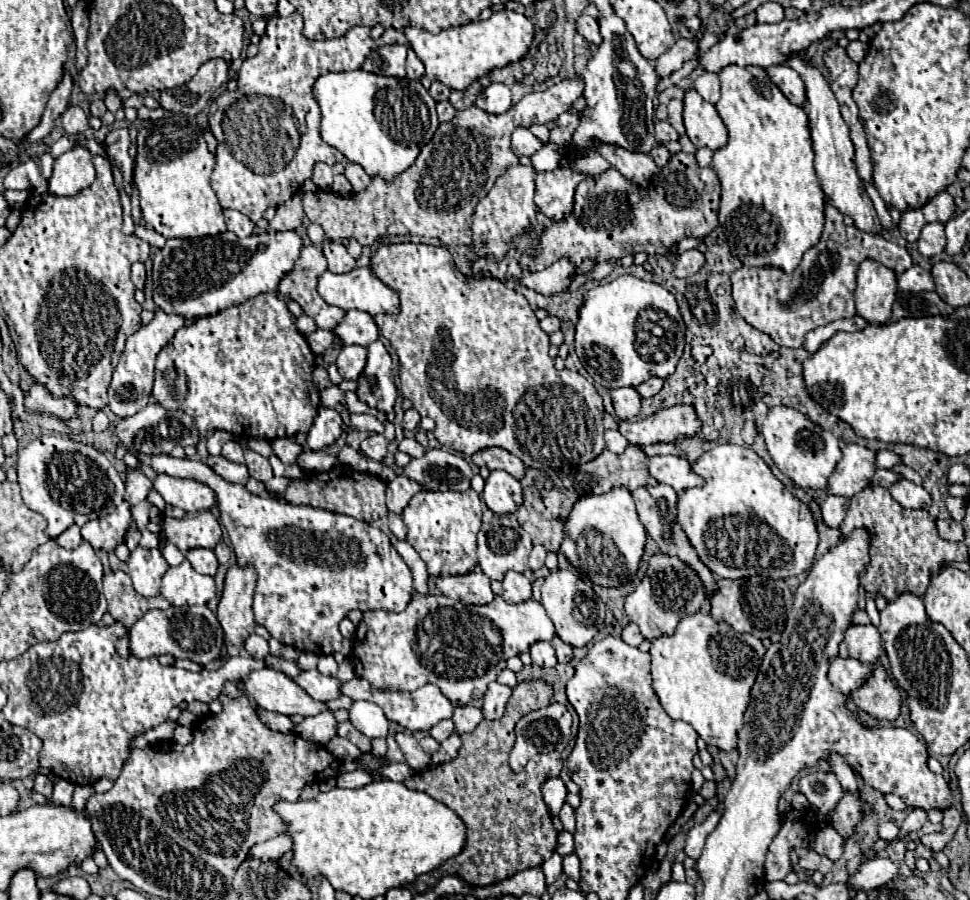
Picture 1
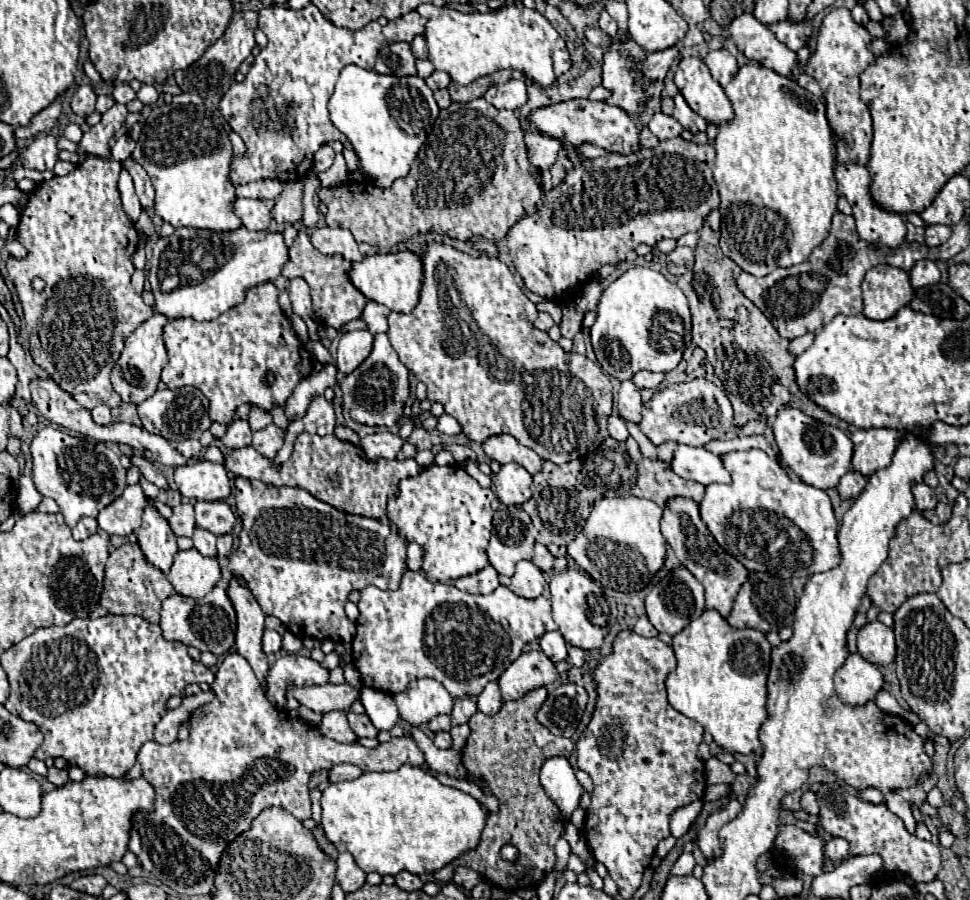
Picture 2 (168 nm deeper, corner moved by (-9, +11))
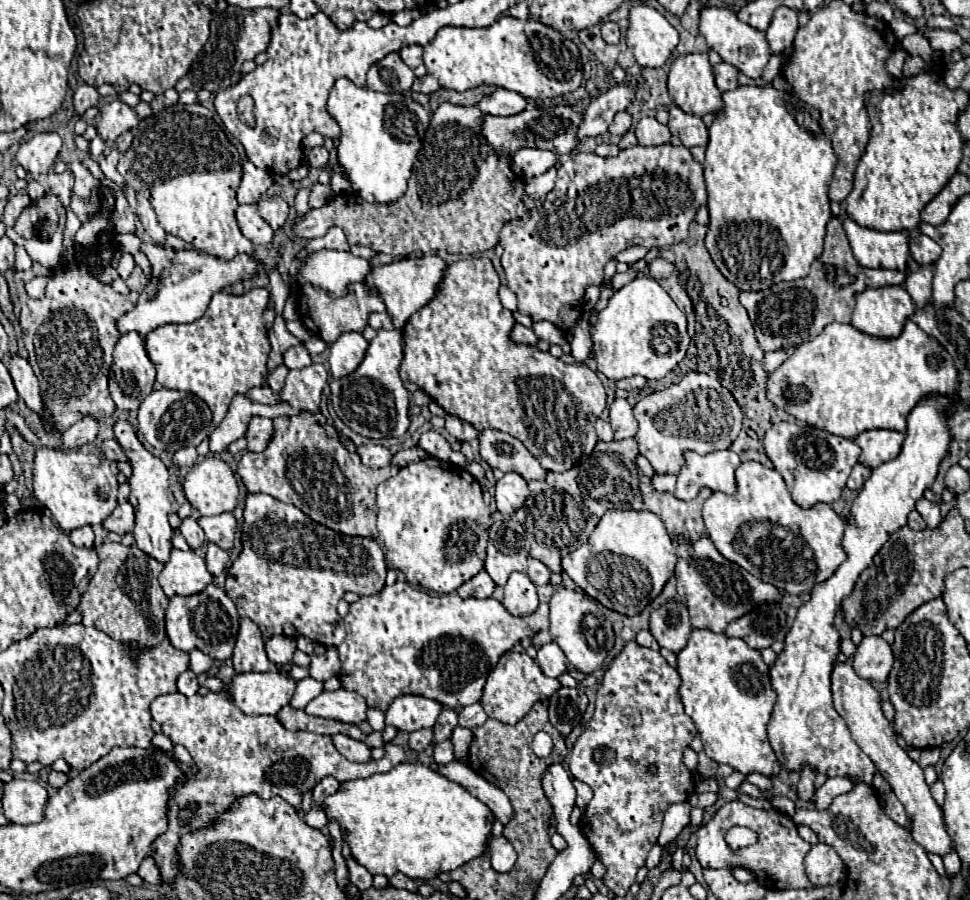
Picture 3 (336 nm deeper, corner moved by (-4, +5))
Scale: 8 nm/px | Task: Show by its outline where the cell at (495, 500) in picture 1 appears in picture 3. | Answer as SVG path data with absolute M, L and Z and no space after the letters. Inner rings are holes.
M507 472L499 482L497 482L497 510L505 516L511 516L515 510L519 510L529 496L527 482L517 474L517 472Z

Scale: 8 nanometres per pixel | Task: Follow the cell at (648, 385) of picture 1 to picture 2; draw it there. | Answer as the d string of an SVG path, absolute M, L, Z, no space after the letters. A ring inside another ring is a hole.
M638 372L634 378L634 384L638 386L638 388L658 388L660 386L660 382L664 380L664 374L662 372Z

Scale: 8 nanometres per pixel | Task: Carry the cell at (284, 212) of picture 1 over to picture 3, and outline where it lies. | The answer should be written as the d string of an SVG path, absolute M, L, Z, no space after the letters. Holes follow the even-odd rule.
M273 196L273 198L257 202L257 210L259 210L261 218L273 230L279 230L285 224L285 220L289 218L289 206L287 206L287 202L281 196Z

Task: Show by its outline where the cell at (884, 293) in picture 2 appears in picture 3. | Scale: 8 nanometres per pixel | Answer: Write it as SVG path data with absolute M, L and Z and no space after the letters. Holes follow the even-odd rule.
M885 286L865 290L857 296L851 324L869 336L897 338L913 312L915 304L905 288Z

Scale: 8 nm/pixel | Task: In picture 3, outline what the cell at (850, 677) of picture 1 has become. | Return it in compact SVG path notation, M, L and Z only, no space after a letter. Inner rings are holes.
M849 662L837 664L833 668L831 692L833 692L835 710L847 722L847 726L849 726L849 730L853 734L853 740L873 760L877 772L891 784L895 796L905 806L905 812L907 812L907 816L911 820L911 836L913 836L913 840L919 846L923 846L927 852L933 852L933 854L939 854L939 856L949 854L953 850L953 840L945 830L943 812L941 812L941 808L937 806L937 802L933 800L933 796L929 792L929 786L925 782L921 766L917 762L913 762L907 756L907 752L897 744L893 726L881 712L879 692L871 686L869 680L863 680L861 676L857 676Z

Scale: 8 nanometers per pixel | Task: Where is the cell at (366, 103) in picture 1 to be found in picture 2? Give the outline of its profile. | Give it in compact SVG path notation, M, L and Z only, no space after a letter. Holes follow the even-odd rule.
M354 64L342 68L336 90L328 102L332 124L352 142L360 166L378 186L390 186L396 178L408 174L412 160L426 142L428 130L438 118L438 104L434 92L424 78L418 76L390 76L374 70L358 68Z

